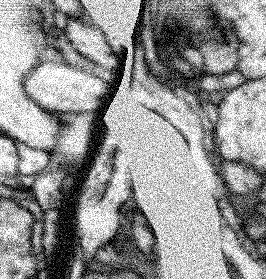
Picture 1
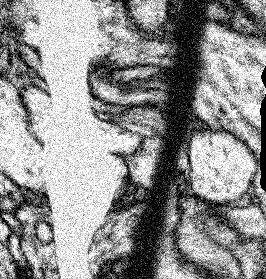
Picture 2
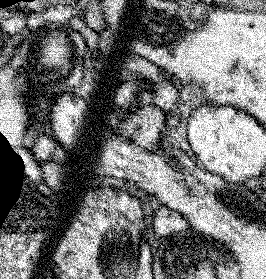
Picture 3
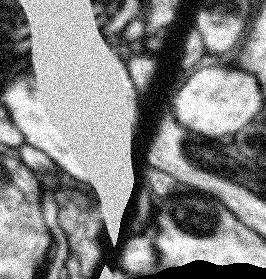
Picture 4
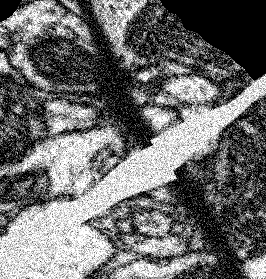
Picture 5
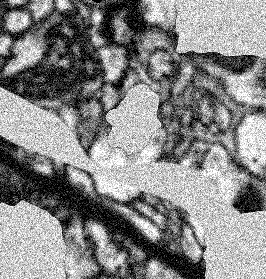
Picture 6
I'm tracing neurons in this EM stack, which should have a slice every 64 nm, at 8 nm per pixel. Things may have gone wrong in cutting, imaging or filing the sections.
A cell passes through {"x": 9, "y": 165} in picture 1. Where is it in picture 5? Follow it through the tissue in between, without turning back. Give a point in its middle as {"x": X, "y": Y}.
{"x": 197, "y": 89}

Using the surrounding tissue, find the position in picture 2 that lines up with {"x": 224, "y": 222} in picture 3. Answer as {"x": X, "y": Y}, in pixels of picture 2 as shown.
{"x": 178, "y": 235}

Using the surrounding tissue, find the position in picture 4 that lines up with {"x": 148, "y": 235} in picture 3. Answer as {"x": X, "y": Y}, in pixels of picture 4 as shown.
{"x": 154, "y": 198}

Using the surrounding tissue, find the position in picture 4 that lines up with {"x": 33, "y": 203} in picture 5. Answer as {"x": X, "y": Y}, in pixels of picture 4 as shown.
{"x": 203, "y": 135}

